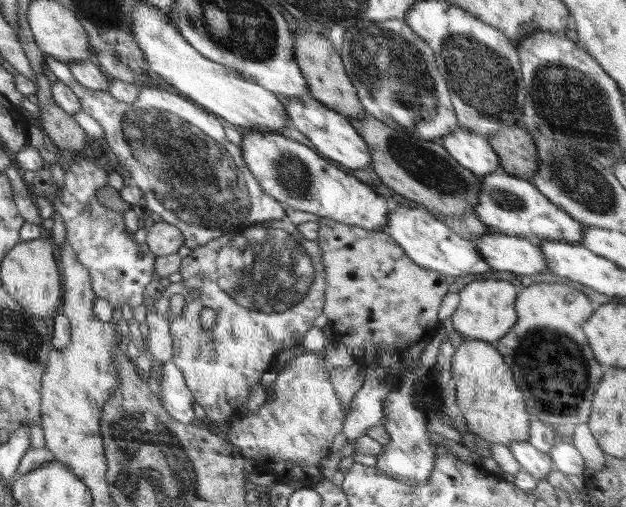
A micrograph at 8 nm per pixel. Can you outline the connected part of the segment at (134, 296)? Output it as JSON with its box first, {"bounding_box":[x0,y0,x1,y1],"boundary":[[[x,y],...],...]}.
{"bounding_box":[51,151,157,311],"boundary":[[[78,151],[77,163],[70,161],[69,171],[64,175],[63,193],[60,197],[51,198],[51,201],[54,210],[63,217],[67,241],[77,262],[89,272],[94,296],[106,300],[113,311],[121,311],[125,304],[132,309],[140,306],[145,302],[146,286],[153,280],[157,257],[146,243],[138,245],[135,238],[130,237],[120,209],[111,210],[96,197],[96,190],[100,186],[109,185],[109,174],[80,156]]]}

